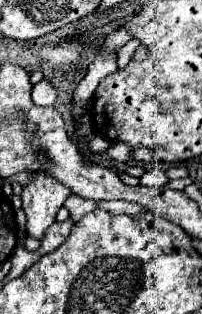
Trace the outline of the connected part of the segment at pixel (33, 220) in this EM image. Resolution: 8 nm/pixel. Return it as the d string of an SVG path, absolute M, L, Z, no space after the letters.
M36 172L34 180L22 190L22 210L28 218L26 234L30 238L42 240L46 230L56 222L56 214L70 194L70 188L56 178Z

